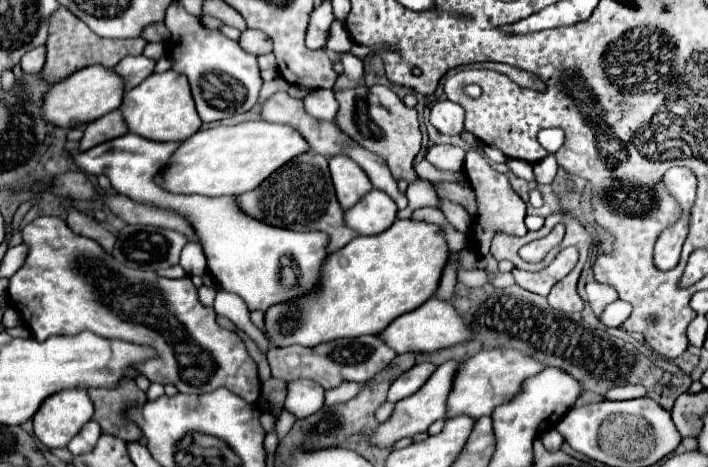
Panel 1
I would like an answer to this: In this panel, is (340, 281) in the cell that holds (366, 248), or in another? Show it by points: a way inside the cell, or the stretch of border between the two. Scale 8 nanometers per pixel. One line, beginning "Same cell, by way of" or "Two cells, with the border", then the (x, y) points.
Same cell, by way of (358, 266)

